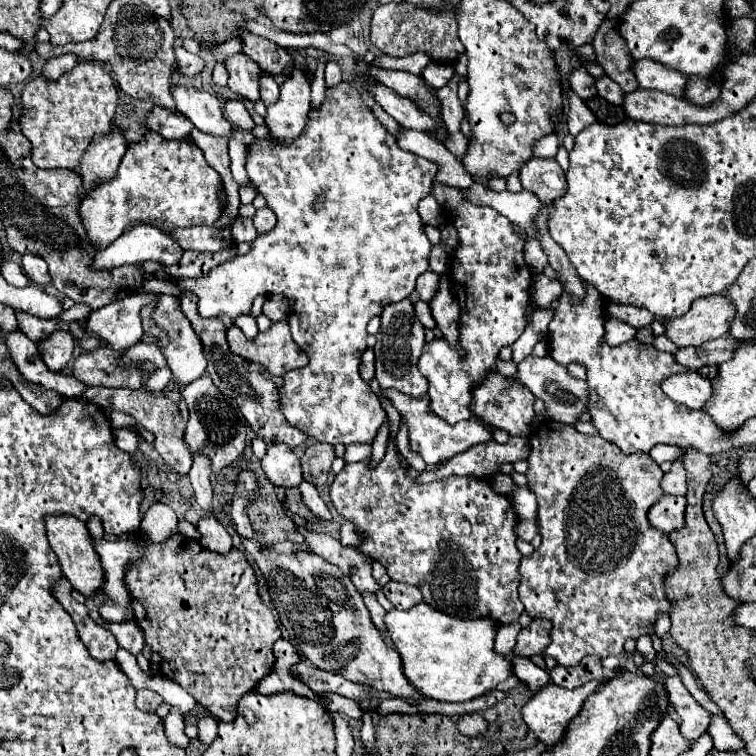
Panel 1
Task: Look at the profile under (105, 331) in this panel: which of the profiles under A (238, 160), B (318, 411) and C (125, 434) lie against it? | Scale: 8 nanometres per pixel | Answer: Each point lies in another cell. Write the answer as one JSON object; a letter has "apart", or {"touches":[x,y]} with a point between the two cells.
{"A":"apart","B":{"touches":[151,291]},"C":"apart"}

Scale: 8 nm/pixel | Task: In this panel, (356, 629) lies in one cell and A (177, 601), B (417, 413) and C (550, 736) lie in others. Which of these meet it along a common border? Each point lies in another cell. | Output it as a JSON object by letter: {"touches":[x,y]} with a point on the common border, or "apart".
{"A":{"touches":[258,586]},"B":"apart","C":"apart"}

